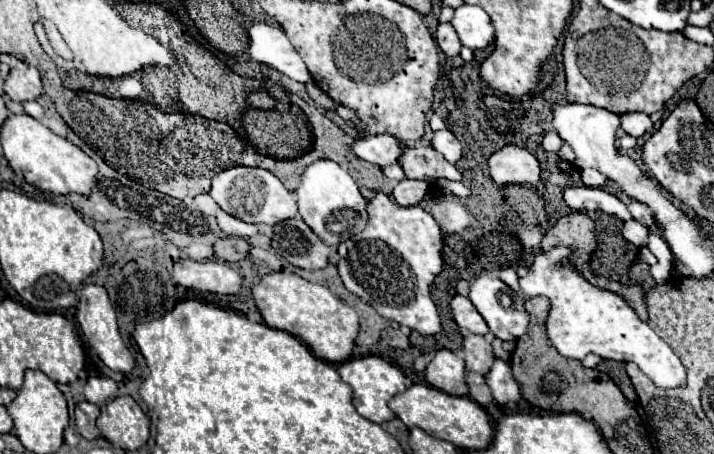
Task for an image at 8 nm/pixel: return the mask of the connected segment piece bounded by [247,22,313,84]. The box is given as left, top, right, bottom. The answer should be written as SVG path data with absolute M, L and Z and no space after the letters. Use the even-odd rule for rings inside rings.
M249 22L247 30L249 30L249 54L253 60L279 70L281 74L301 84L309 84L313 80L301 56L295 52L289 38L279 26Z

